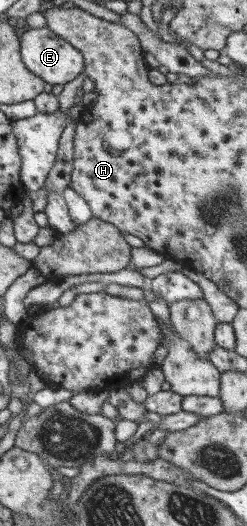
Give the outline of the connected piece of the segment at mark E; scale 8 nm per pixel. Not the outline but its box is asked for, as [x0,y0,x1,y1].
[19,27,84,85]

